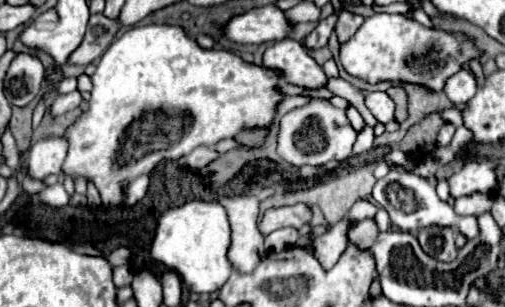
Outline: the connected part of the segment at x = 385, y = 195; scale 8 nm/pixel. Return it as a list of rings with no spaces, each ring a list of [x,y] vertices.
[[[391,170],[385,178],[377,180],[377,184],[373,188],[373,200],[389,212],[391,222],[395,226],[399,226],[399,230],[403,230],[403,232],[423,230],[427,226],[441,226],[441,228],[453,228],[457,234],[463,234],[467,240],[475,240],[479,236],[477,218],[475,216],[459,216],[449,202],[443,202],[437,196],[435,186],[421,176],[399,174],[399,172]]]

